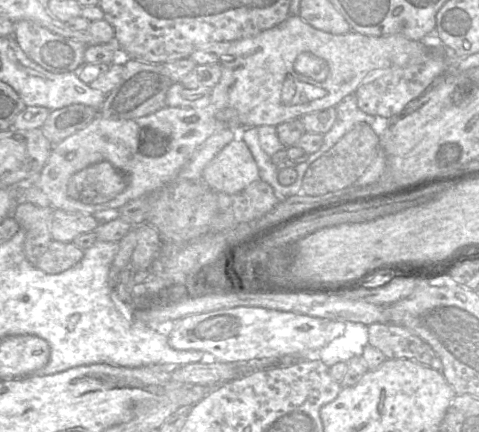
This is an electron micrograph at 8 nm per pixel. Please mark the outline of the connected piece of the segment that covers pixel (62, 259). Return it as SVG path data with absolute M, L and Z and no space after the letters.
M52 240L40 256L36 267L47 274L59 274L82 260L84 251L72 242Z

